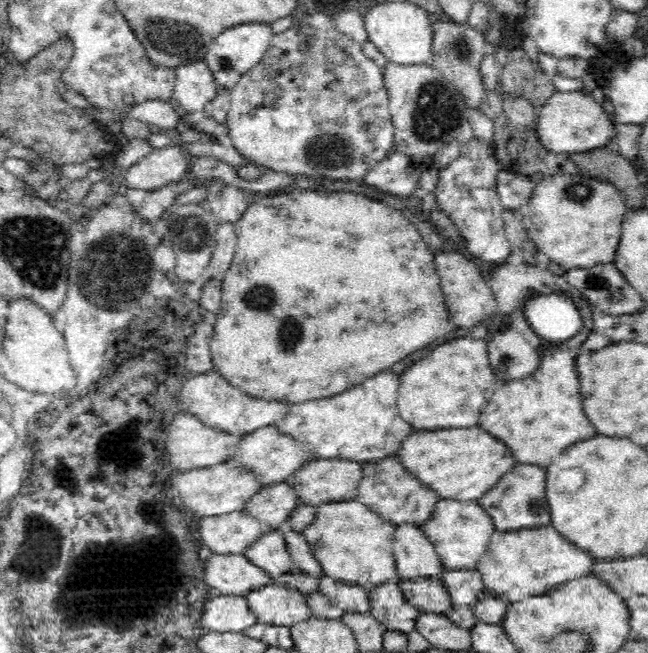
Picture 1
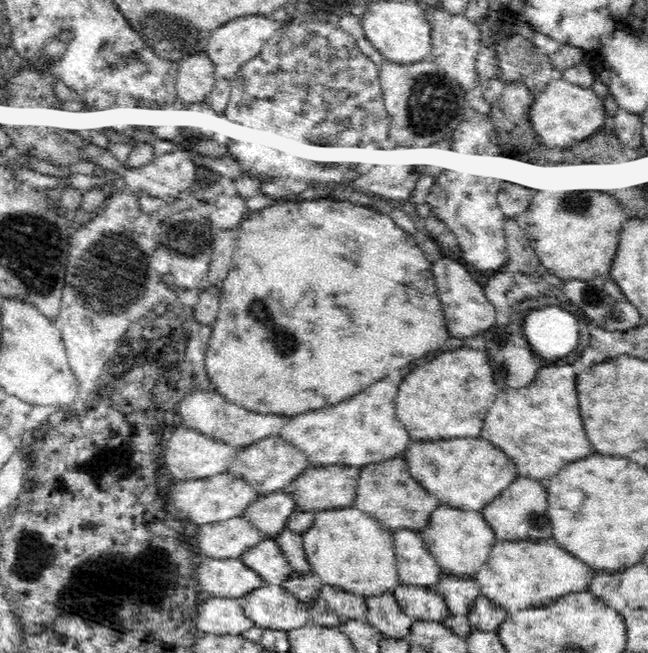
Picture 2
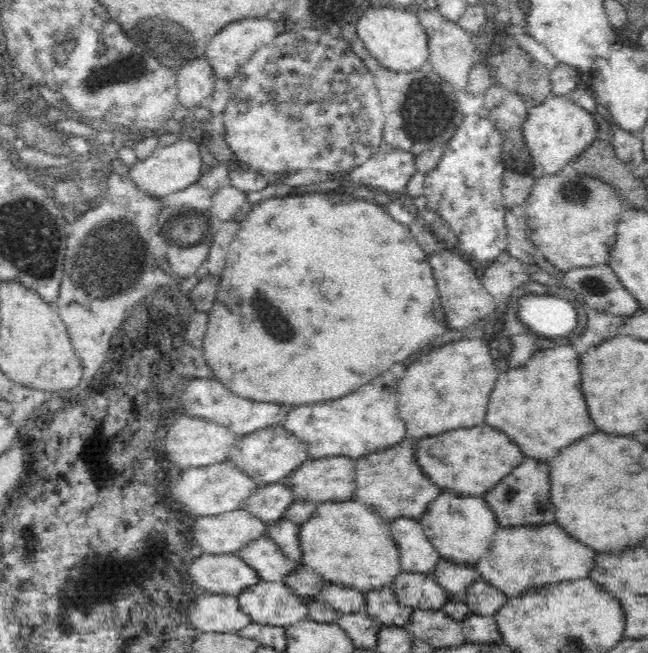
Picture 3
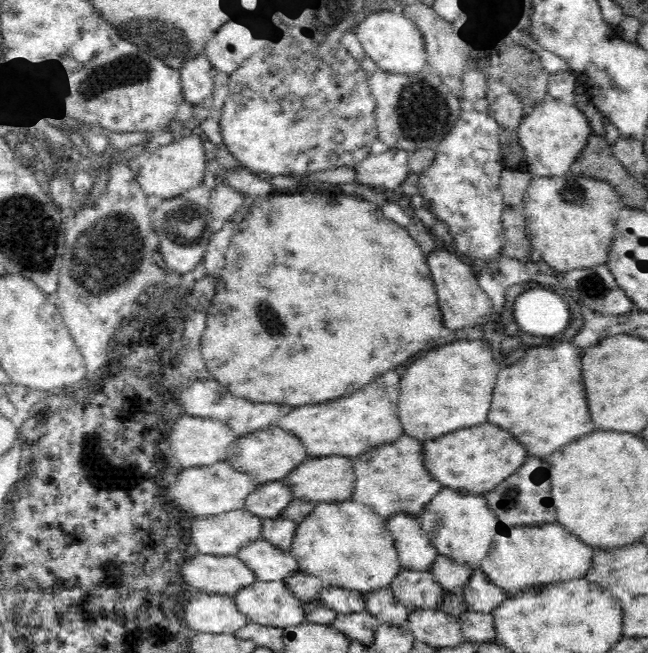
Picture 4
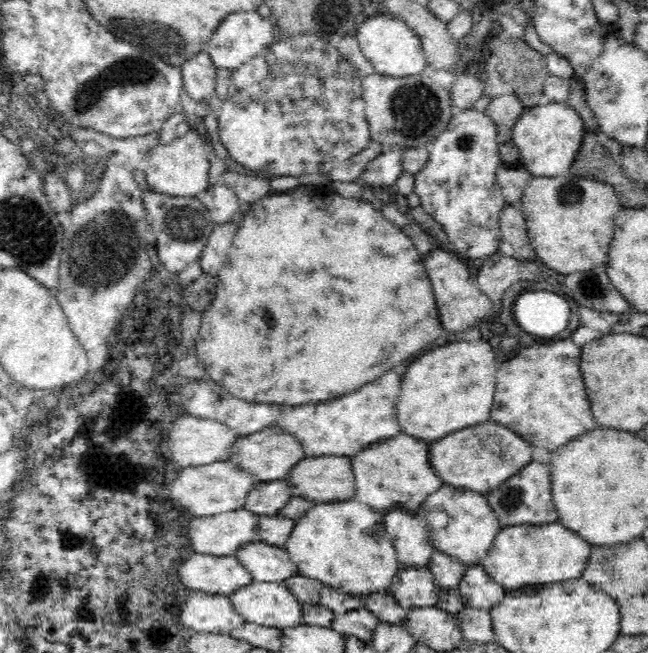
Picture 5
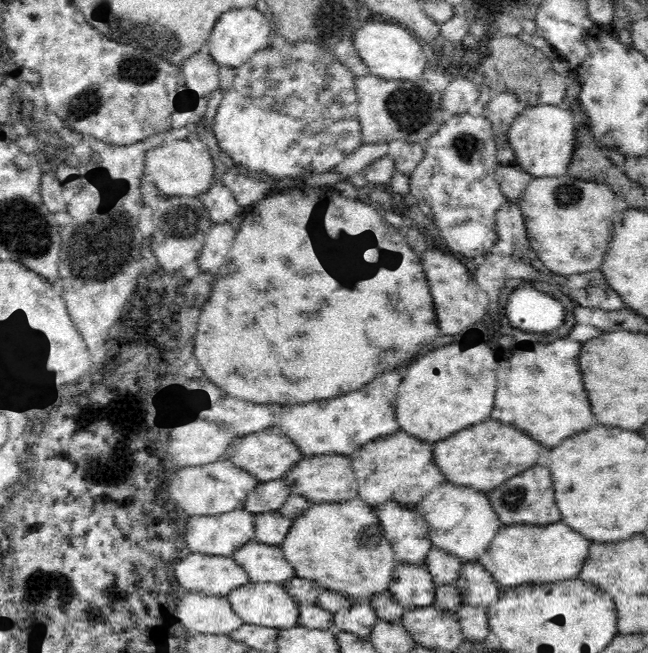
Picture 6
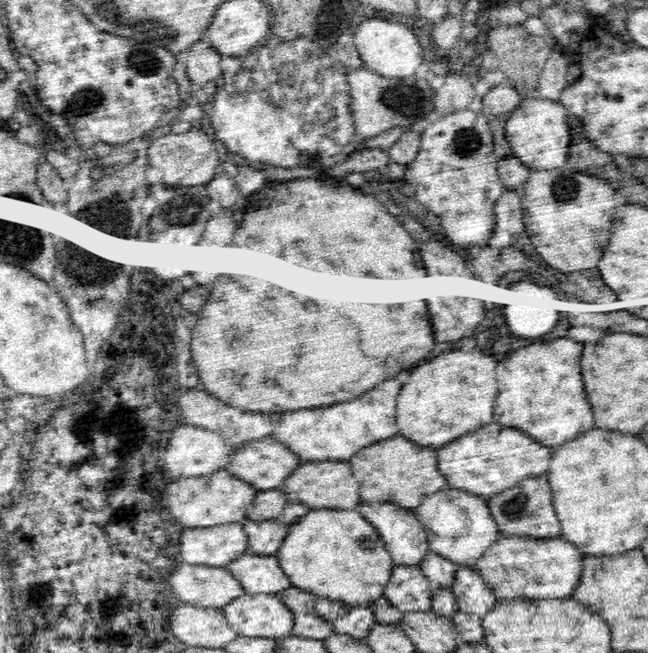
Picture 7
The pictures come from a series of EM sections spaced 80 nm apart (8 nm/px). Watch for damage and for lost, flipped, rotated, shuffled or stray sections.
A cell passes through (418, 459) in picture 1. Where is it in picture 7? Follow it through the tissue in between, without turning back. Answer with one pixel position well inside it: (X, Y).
(490, 459)

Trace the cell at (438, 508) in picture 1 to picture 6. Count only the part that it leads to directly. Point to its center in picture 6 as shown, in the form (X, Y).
(466, 541)

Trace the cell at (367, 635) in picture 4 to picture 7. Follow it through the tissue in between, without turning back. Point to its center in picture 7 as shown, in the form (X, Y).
(358, 621)

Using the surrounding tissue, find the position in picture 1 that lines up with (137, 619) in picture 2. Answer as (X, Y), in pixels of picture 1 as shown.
(137, 613)

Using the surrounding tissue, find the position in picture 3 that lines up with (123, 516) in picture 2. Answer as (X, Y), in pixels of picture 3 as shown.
(124, 507)

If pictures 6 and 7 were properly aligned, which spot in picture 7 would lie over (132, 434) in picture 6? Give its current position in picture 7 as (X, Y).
(130, 444)

